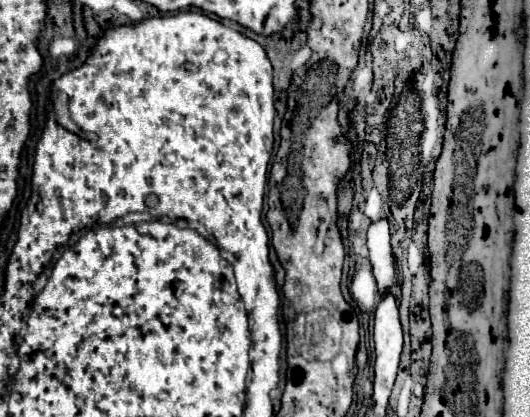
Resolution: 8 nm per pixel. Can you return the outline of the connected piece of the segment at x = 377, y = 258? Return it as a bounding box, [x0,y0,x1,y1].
[367,219,395,288]

